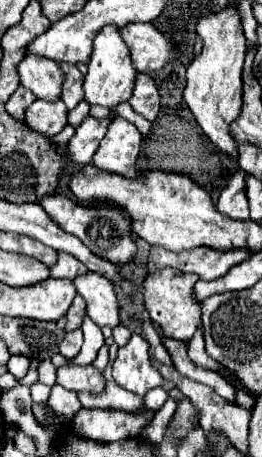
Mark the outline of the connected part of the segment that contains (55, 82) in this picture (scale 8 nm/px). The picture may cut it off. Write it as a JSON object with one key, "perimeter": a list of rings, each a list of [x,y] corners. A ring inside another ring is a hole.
{"perimeter":[[[28,53],[18,63],[18,75],[20,75],[20,85],[30,89],[38,99],[46,101],[60,99],[64,73],[52,59]]]}

